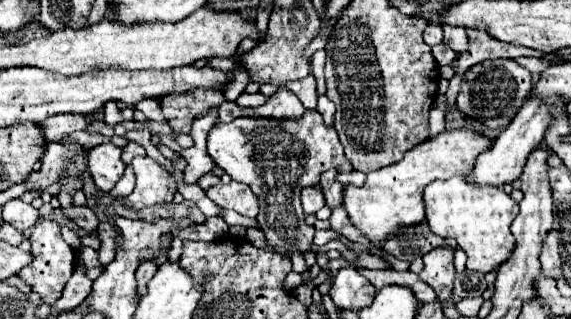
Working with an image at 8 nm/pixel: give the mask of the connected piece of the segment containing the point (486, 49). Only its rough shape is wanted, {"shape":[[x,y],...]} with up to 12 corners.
{"shape":[[467,29],[469,49],[457,57],[447,107],[455,107],[463,73],[485,59],[541,57],[523,45],[493,39],[483,29]]}

